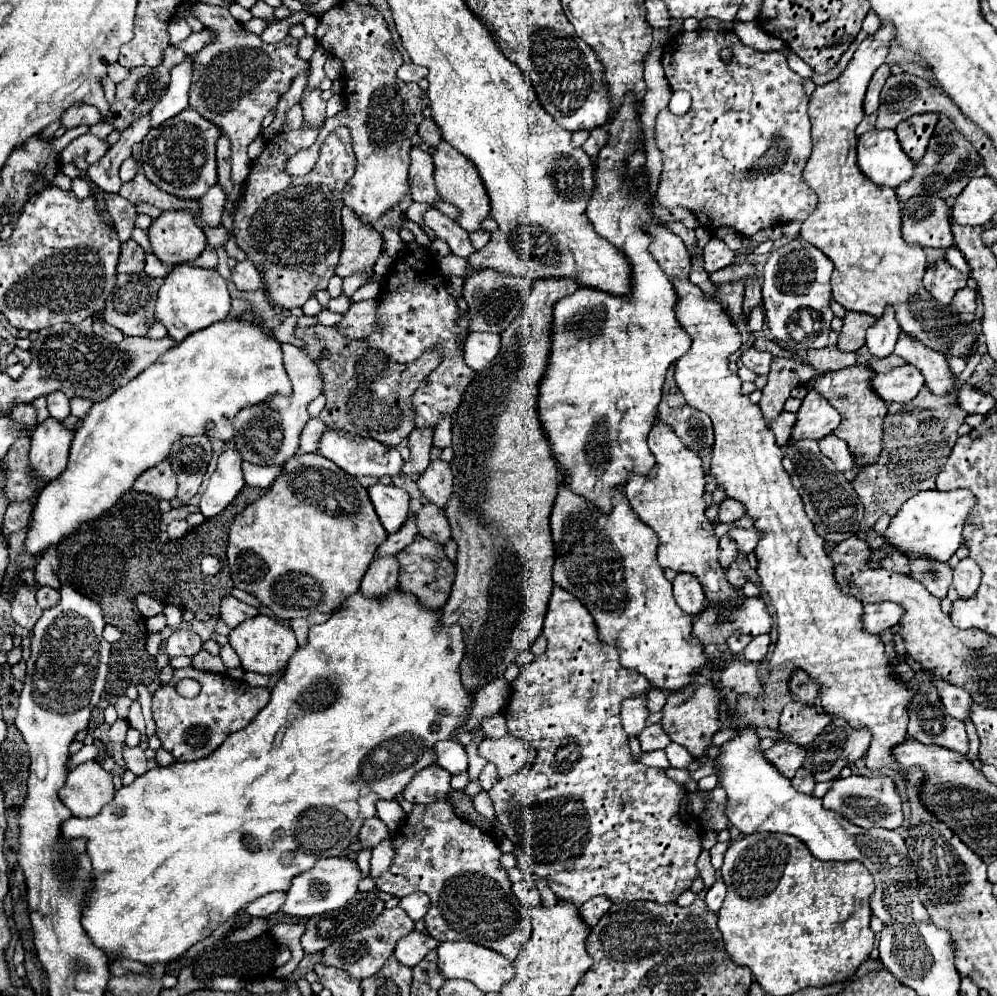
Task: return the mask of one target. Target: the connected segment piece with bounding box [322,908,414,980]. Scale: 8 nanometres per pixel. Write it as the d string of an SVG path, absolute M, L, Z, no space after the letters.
M392 908L392 910L384 910L372 926L356 932L356 934L350 934L348 938L340 940L340 942L334 942L330 944L326 950L324 950L324 956L322 956L322 962L324 964L330 964L330 966L336 966L340 970L344 970L348 976L354 976L354 980L364 980L364 978L370 978L374 974L378 974L382 970L382 964L392 956L394 952L394 946L400 938L404 938L406 934L410 934L414 930L414 922L406 916L406 912L402 908Z

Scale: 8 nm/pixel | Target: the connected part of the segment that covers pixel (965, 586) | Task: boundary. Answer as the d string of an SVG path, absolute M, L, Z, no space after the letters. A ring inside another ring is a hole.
M968 556L958 562L954 568L954 588L958 590L958 596L970 598L976 594L980 586L980 568L978 564Z

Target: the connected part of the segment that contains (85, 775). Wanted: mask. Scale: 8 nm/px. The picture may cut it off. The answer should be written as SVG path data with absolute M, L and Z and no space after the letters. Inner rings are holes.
M84 762L76 766L58 792L72 816L94 816L114 798L112 774L98 762Z

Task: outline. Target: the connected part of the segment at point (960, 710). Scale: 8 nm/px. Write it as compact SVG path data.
M934 680L934 682L936 682L936 688L938 688L938 694L942 698L942 704L946 706L946 712L952 718L958 718L958 720L966 722L970 718L970 708L972 708L970 694L964 688L952 686L944 680Z

